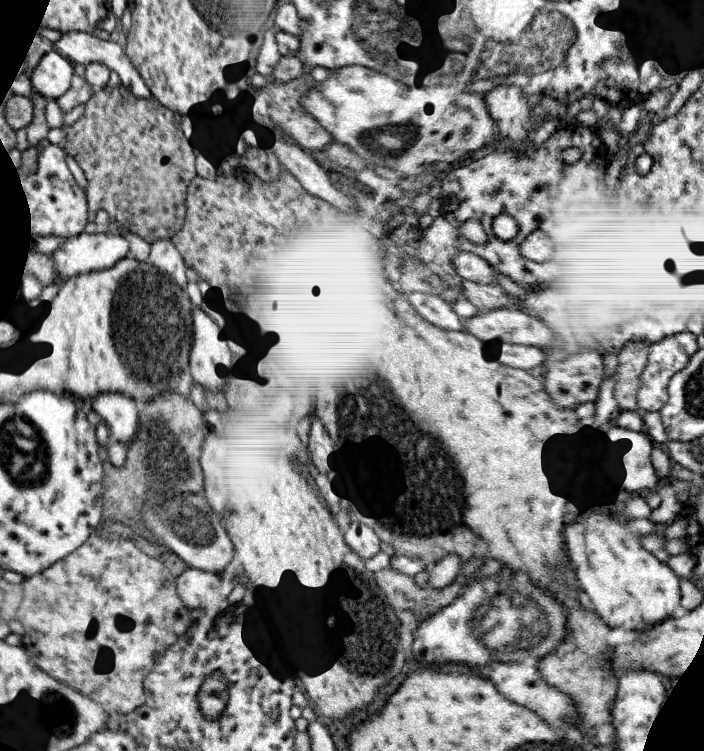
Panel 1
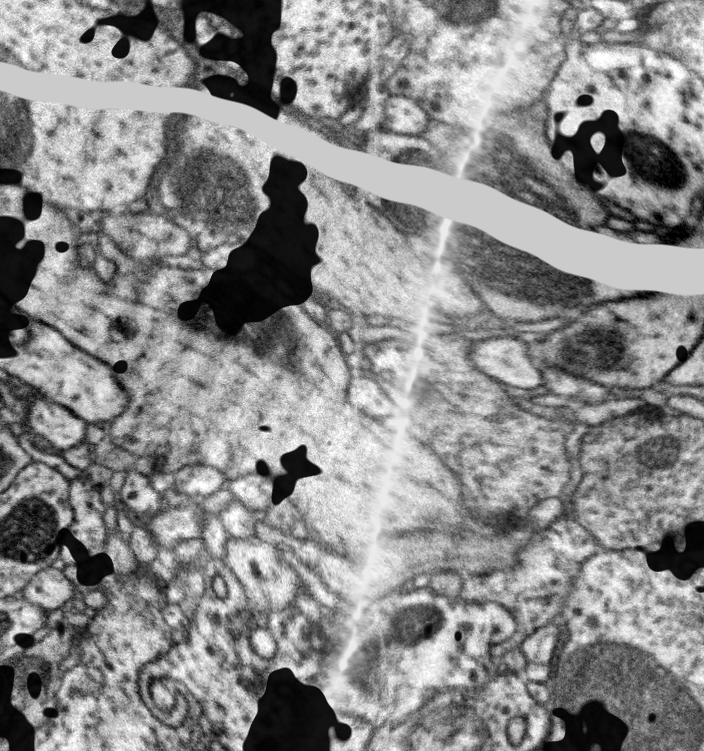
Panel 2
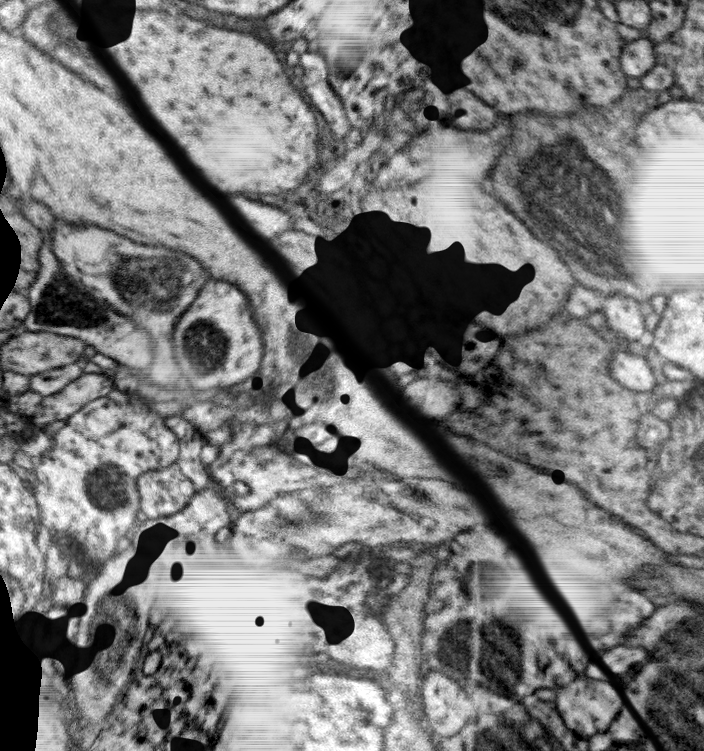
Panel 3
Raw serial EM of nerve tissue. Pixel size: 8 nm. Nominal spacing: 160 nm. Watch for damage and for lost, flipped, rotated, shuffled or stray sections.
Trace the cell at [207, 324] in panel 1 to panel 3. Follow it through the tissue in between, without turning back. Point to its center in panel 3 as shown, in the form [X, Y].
[634, 372]

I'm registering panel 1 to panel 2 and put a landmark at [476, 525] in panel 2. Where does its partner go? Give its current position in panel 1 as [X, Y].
[266, 179]

